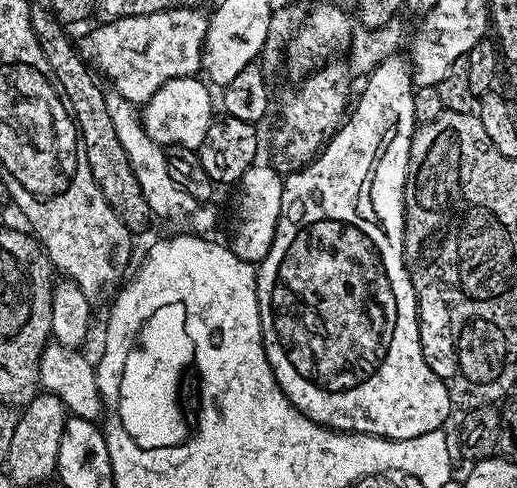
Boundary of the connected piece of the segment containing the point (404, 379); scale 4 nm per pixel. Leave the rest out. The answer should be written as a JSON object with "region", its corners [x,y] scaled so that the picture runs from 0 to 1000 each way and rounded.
{"region":[[[762,119],[741,121],[714,148],[710,162],[716,164],[710,166],[692,213],[689,203],[673,242],[638,279],[607,332],[594,334],[576,350],[563,350],[551,361],[542,445],[530,492],[515,525],[497,541],[495,553],[507,705],[526,764],[567,834],[580,838],[580,846],[588,846],[603,863],[648,883],[716,891],[733,900],[795,900],[830,883],[849,881],[857,873],[855,865],[868,855],[870,842],[874,844],[874,828],[867,814],[867,797],[855,787],[855,777],[843,773],[843,764],[836,764],[816,721],[809,689],[809,613],[801,605],[801,586],[793,561],[785,555],[785,527],[778,518],[785,459],[785,357],[805,258],[797,232],[797,199],[805,172],[797,160],[795,131],[783,119],[778,119],[779,123]]]}

